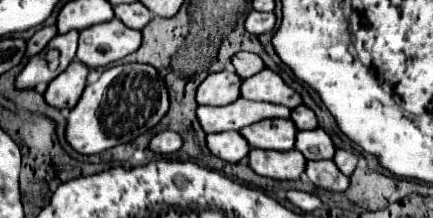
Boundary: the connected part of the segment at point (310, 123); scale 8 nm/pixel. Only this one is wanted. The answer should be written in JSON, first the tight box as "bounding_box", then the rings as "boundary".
{"bounding_box":[290,105,318,129],"boundary":[[[298,105],[298,107],[294,107],[292,111],[290,111],[290,119],[294,121],[294,125],[296,125],[296,129],[316,129],[318,127],[318,121],[316,121],[316,115],[308,109],[308,107],[304,107],[304,105]]]}

